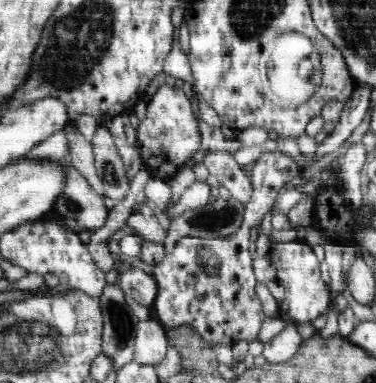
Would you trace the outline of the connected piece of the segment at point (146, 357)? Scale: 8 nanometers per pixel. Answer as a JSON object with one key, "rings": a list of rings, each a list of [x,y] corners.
{"rings":[[[157,319],[139,321],[136,329],[134,361],[153,365],[163,361],[168,350],[167,328]]]}

